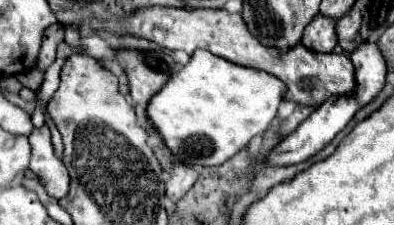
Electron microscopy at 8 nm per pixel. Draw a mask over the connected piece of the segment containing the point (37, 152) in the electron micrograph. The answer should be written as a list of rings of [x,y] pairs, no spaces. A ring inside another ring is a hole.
[[[45,125],[41,129],[33,129],[33,133],[29,135],[29,145],[31,145],[29,169],[39,177],[47,195],[63,199],[69,191],[69,175],[65,165],[53,153],[49,129]]]

